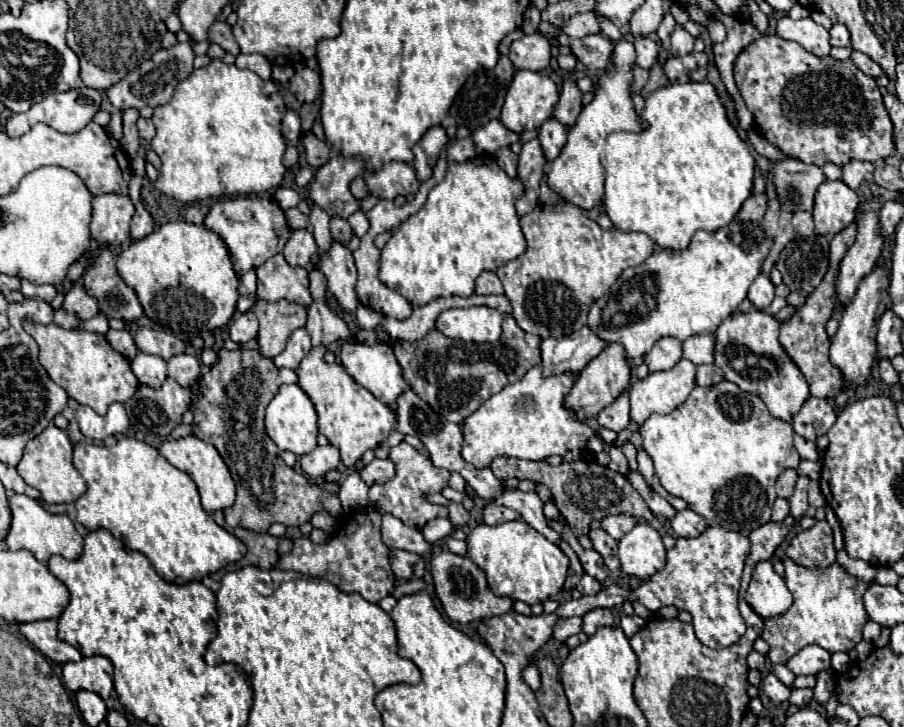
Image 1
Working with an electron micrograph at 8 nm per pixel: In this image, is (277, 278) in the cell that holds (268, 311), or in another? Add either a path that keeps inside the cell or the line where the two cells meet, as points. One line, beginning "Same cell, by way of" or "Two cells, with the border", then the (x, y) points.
Two cells, with the border (256, 299), (267, 300), (267, 302), (278, 302), (280, 299), (285, 299), (290, 303), (297, 303), (301, 306), (306, 307)

